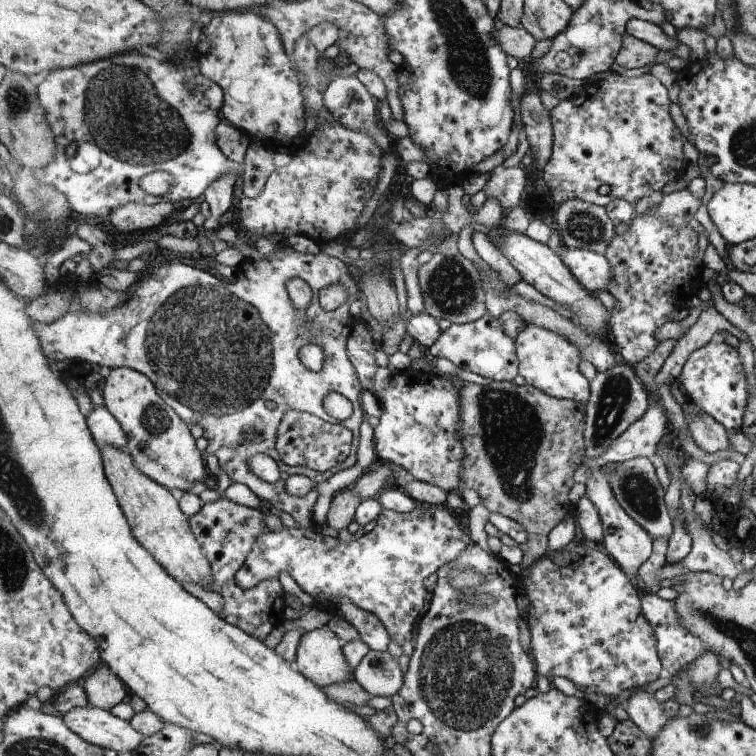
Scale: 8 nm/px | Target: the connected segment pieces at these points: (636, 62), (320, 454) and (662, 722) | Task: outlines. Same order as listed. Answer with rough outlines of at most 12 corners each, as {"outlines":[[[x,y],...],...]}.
{"outlines":[[[626,34],[616,62],[625,68],[654,64],[659,49]],[[289,410],[276,449],[288,465],[319,472],[349,458],[344,423]],[[639,689],[626,708],[651,740],[669,721],[654,693]]]}

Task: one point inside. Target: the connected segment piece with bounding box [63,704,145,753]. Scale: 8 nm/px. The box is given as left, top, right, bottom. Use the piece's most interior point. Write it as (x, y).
(98, 726)

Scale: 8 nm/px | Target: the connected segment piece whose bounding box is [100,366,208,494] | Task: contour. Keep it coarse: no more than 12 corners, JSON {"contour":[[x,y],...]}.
{"contour":[[106,371],[100,392],[141,472],[177,494],[208,473],[189,423],[150,377]]}

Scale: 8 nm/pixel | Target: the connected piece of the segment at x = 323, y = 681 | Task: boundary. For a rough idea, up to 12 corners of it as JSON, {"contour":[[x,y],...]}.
{"contour":[[328,625],[306,632],[295,667],[322,689],[355,679]]}

